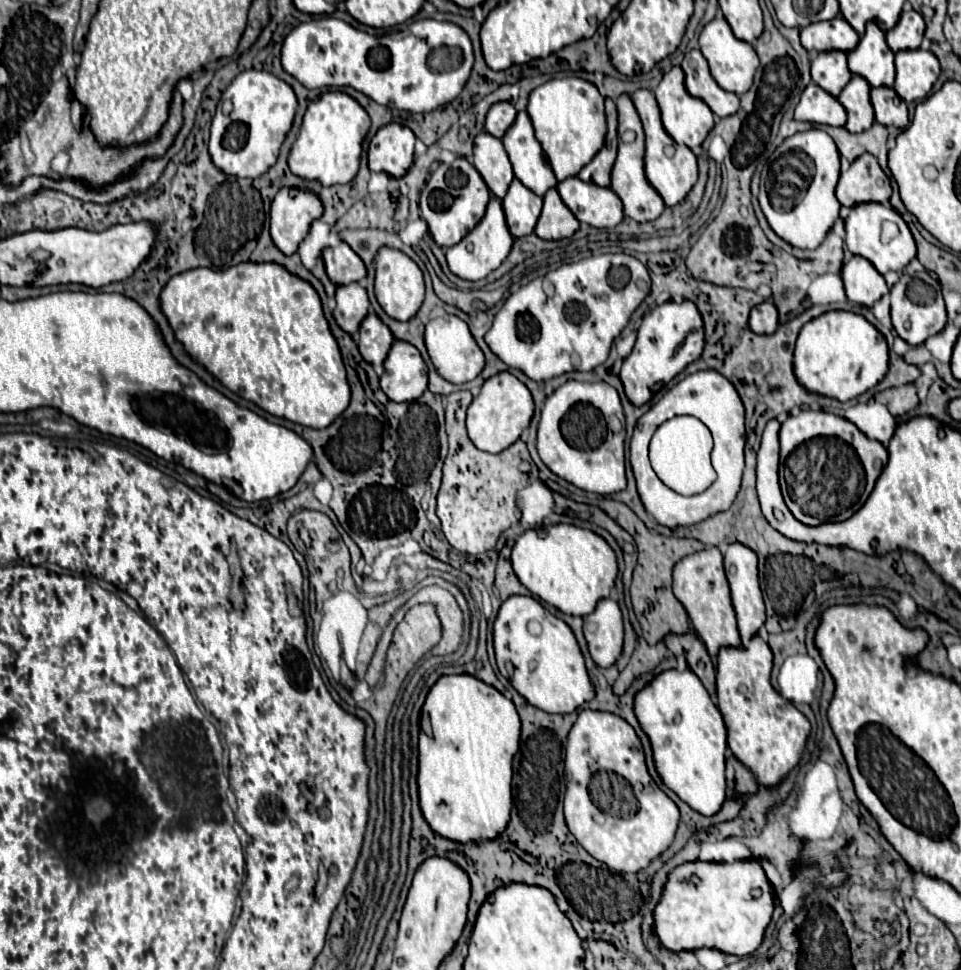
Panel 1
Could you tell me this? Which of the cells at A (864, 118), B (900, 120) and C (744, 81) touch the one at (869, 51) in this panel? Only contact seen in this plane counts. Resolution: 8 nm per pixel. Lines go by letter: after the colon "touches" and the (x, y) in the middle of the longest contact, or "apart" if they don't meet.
A: touches (863, 79)
B: touches (882, 86)
C: apart

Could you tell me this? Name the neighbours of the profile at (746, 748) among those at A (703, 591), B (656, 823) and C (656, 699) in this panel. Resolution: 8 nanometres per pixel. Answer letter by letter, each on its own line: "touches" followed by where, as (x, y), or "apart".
A: touches (725, 647)
B: apart
C: touches (724, 723)

